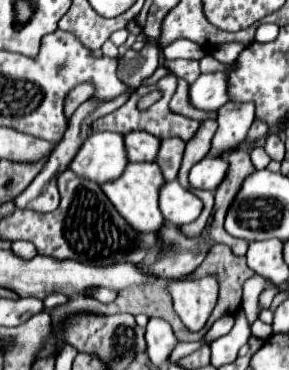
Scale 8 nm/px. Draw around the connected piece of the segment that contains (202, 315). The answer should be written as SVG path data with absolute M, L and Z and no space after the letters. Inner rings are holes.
M208 274L196 280L168 280L168 294L172 296L172 308L188 330L204 328L218 298L218 278Z

